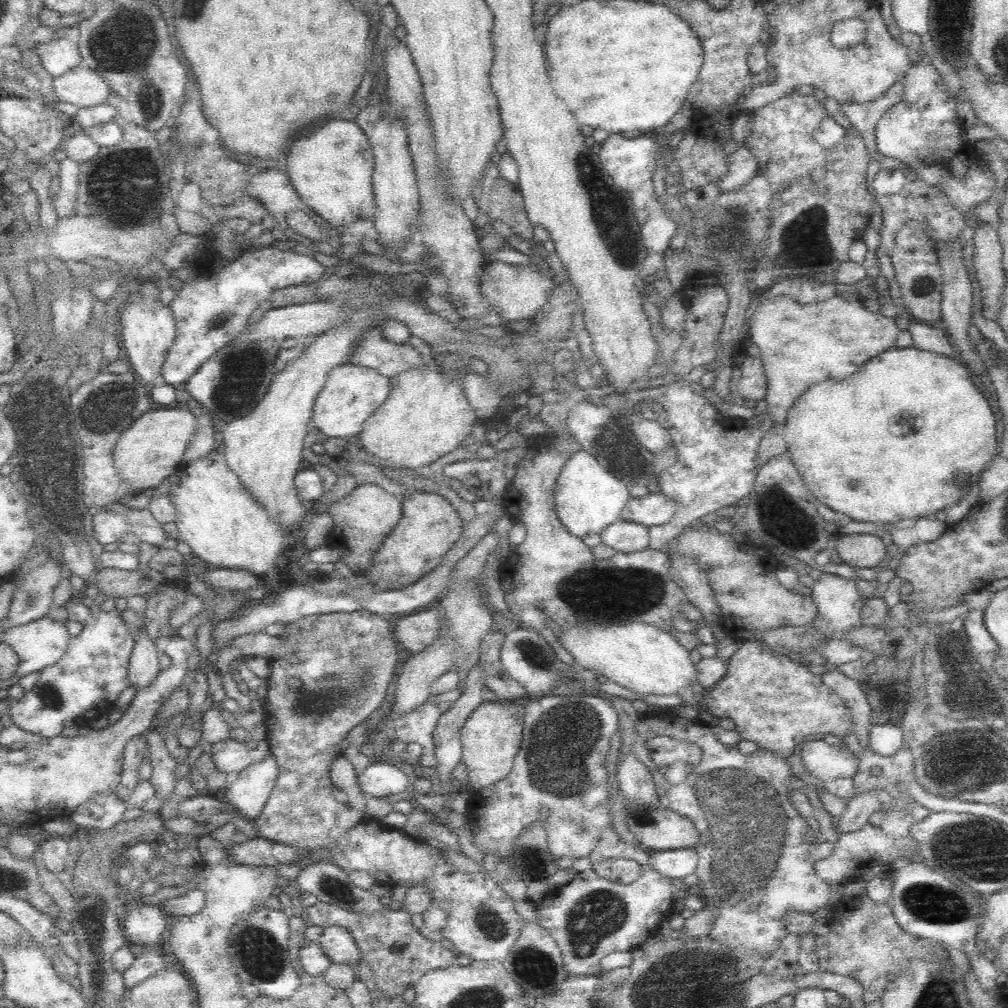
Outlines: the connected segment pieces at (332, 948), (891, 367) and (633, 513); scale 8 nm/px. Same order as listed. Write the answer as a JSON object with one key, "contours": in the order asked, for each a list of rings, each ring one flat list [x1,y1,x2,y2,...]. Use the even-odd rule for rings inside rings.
{"contours":[[[340,924,325,926,318,939,324,954,333,963,348,965,360,962,360,947,352,933]],[[908,346,908,348,890,348,884,354,870,358,862,364,852,376,844,380,824,380,808,388,788,410,784,424,784,440,793,465,800,473,804,484,815,500,835,510,842,516,850,516,859,522,874,522,880,525,894,524,903,519,926,517,958,502,968,494,970,487,978,482,981,474,993,460,996,453,996,421,994,412,988,401,974,382,970,379,968,369,956,355,944,356,938,352,922,350]],[[662,493,647,494,627,500,620,511,620,519,646,527,654,527,668,522,674,514,675,502]]]}

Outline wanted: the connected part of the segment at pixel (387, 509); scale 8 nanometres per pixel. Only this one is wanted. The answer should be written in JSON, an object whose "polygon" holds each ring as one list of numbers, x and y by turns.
{"polygon":[[364,483,358,485,350,494,329,504,334,525,326,545,338,552,340,560,352,571,352,576,368,572,372,556,378,552,382,540,400,521,403,513,402,499,402,496,393,495,380,485]]}

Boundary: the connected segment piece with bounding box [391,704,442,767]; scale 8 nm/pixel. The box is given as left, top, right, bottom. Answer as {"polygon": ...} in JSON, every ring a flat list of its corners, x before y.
{"polygon":[[425,705,391,717,392,735,402,742,417,742,422,745,420,766,436,766,433,732,441,715,439,708]]}

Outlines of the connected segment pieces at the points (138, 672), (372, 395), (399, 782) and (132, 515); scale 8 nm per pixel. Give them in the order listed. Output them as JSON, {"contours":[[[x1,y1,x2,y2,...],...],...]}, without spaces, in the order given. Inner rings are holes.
{"contours":[[[138,634,132,649,127,671,130,687,144,689,152,685,161,674,155,641,147,634]],[[342,364,328,372,312,407,312,420,318,430,330,438,356,439,368,416,387,399,390,380,376,370,362,365]],[[376,761,370,763,359,775,358,786,366,795,384,798,409,787,406,774,396,765]],[[148,507,130,509,127,513,100,508,93,515,94,538,102,545,120,542,124,534,133,534,141,543,160,546,167,538,163,526,155,519]]]}

